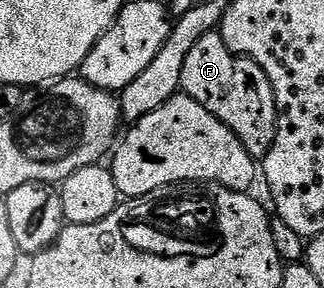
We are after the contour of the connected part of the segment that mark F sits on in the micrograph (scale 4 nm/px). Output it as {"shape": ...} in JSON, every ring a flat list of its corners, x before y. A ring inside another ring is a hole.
{"shape":[[220,33,205,34,197,41,195,48,191,48,191,52,187,52,187,60,183,64,181,90,191,100,203,104,203,108,207,108,207,112,211,112,211,116,223,120,223,124,227,124,227,128,231,128,231,132,235,132,235,136,239,136,243,148,247,148,247,152,251,152,254,160,265,159,275,140,277,105,271,88,271,80,267,80,267,76,259,64,255,64,251,59,242,55,233,54,231,48,227,48]]}

